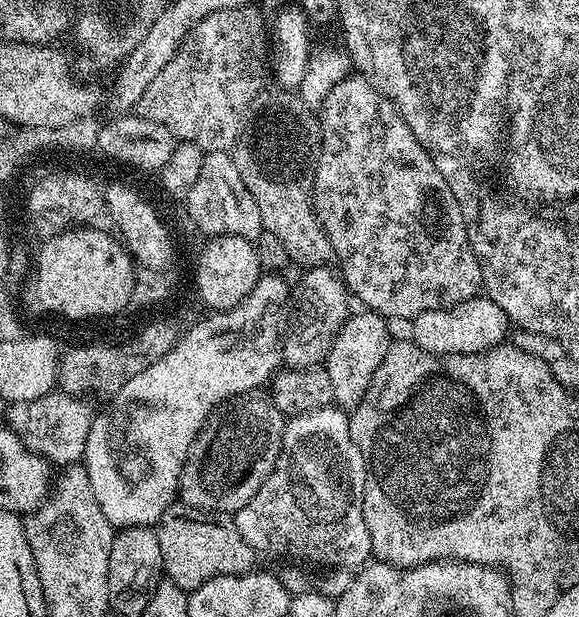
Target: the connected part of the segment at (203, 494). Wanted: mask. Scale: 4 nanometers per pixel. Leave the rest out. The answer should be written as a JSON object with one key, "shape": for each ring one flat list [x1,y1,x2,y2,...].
{"shape":[[244,395,218,405,204,423,183,465,178,500,194,509,224,515,233,515,245,507,277,463,284,424,282,411,267,395]]}

